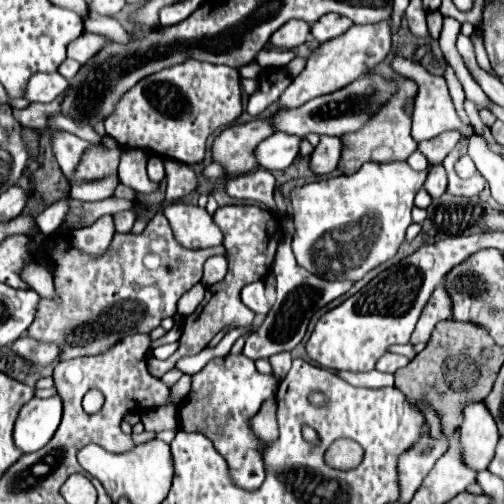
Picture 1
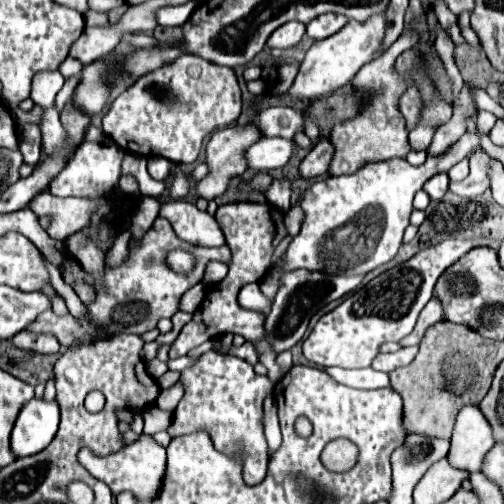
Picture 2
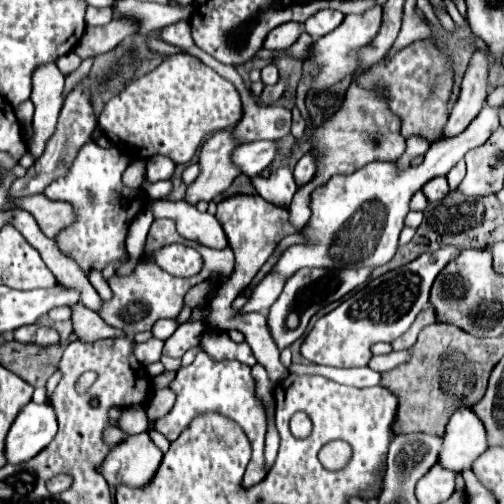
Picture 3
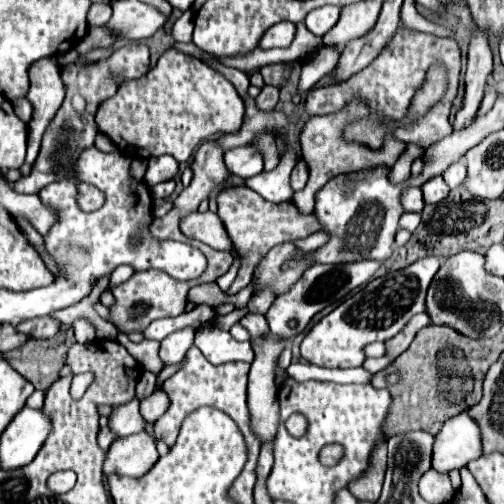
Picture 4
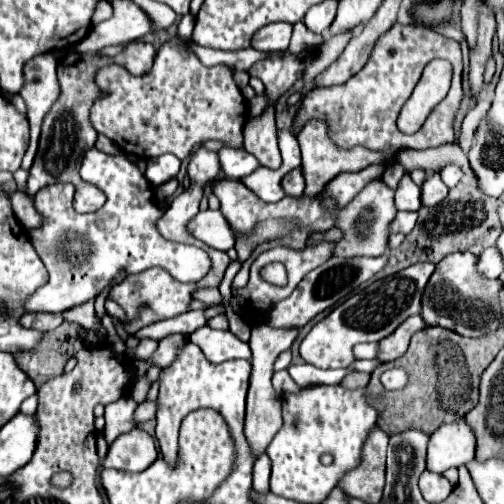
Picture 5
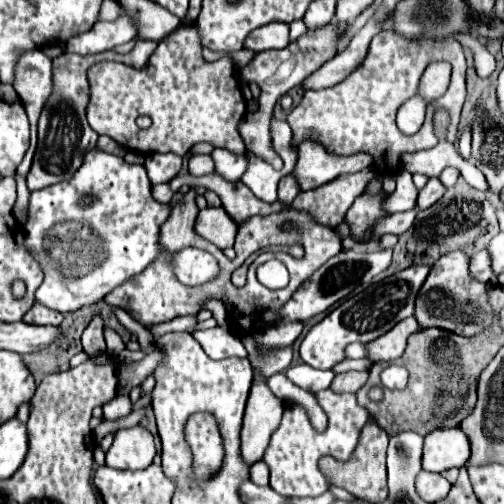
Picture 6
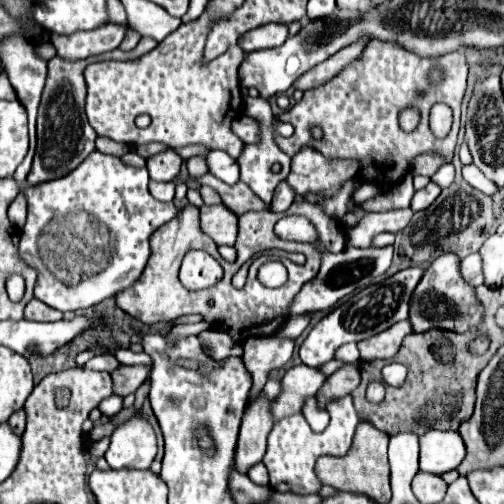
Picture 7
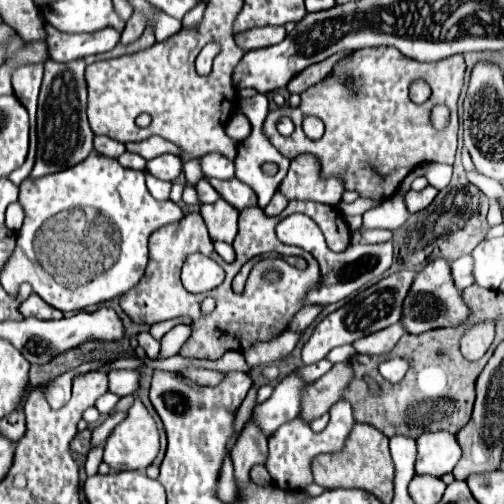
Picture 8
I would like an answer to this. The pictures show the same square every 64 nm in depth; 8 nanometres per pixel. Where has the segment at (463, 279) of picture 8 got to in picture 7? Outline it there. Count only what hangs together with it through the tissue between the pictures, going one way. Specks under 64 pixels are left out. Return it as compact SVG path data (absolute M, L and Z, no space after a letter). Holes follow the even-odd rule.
M470 254L462 260L462 276L466 282L474 284L474 286L480 286L484 284L484 274L482 274L482 264L480 264L480 254Z

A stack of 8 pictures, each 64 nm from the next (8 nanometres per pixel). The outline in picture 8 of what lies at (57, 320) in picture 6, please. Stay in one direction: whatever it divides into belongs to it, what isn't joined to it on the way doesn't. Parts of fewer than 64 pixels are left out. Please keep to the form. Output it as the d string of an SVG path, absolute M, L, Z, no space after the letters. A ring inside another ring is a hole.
M32 294L28 300L22 302L20 312L22 312L22 316L26 316L26 318L32 316L32 318L38 318L38 320L58 320L58 318L64 316L60 310L48 306L48 304L46 304L40 296L36 296L36 294Z

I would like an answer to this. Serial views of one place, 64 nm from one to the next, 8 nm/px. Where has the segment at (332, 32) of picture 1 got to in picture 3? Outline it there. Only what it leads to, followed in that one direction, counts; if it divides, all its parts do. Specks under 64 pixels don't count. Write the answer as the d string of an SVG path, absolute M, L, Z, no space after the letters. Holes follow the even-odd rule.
M322 10L322 12L316 12L314 16L310 16L310 18L304 22L304 30L306 30L314 40L318 40L320 36L326 36L326 34L332 32L334 28L338 28L342 20L344 20L344 14L340 14L340 12L336 12L336 10Z

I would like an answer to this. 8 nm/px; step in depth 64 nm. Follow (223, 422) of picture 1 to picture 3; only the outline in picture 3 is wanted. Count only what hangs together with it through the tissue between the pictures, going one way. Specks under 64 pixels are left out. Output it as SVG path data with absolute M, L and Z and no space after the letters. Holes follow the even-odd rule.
M200 352L196 360L190 366L184 366L184 370L176 372L176 378L172 380L170 388L176 392L176 404L174 408L156 422L156 430L162 432L168 440L176 440L184 426L188 426L196 416L204 412L218 412L220 416L236 422L244 434L248 436L252 444L252 458L246 466L244 474L244 488L250 488L264 480L264 434L266 434L266 414L260 404L260 398L256 396L256 382L252 380L250 366L240 364L236 360L212 360L206 352Z

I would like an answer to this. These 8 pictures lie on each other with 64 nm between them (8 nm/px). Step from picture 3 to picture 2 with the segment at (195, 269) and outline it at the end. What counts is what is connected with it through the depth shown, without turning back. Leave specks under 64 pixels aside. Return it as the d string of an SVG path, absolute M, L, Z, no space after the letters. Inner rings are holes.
M172 250L168 254L166 262L176 272L188 272L188 270L194 268L194 256L188 254L188 252L184 252L184 250Z

